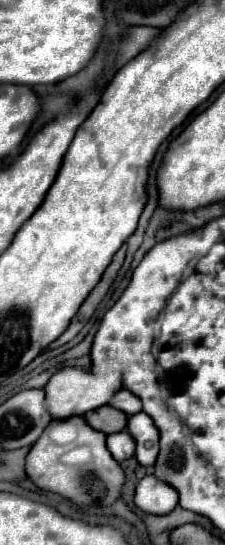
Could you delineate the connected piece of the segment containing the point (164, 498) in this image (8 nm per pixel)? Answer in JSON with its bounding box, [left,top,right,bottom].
[134,473,178,515]

